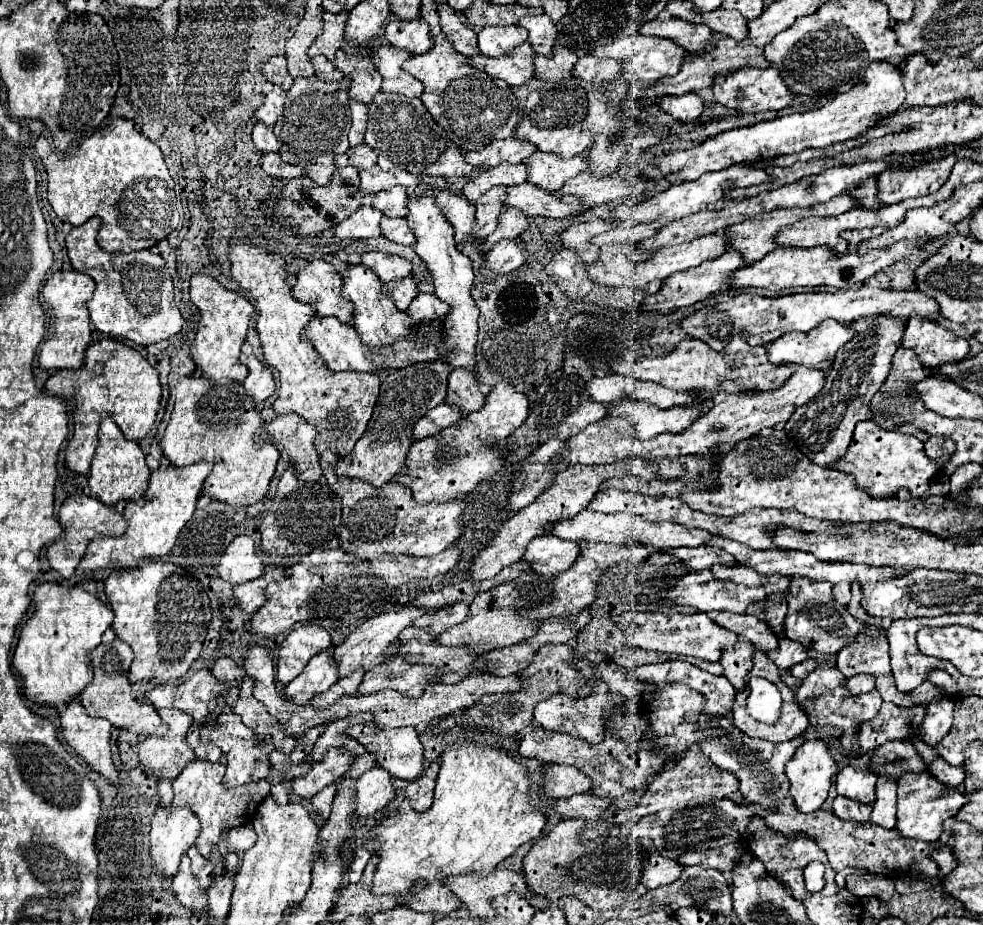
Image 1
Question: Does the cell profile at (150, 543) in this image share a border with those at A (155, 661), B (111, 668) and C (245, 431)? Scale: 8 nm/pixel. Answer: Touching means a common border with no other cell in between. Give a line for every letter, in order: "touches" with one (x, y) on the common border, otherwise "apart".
A: touches (136, 565)
B: apart
C: touches (196, 462)

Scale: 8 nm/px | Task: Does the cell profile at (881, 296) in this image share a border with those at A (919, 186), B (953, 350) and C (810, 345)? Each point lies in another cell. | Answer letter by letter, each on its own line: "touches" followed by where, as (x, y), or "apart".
A: apart
B: touches (921, 318)
C: touches (812, 328)

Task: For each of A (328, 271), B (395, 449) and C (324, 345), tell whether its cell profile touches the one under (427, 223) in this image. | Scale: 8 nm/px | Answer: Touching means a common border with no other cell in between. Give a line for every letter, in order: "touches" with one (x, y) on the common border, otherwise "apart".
A: apart
B: touches (447, 362)
C: touches (443, 352)

